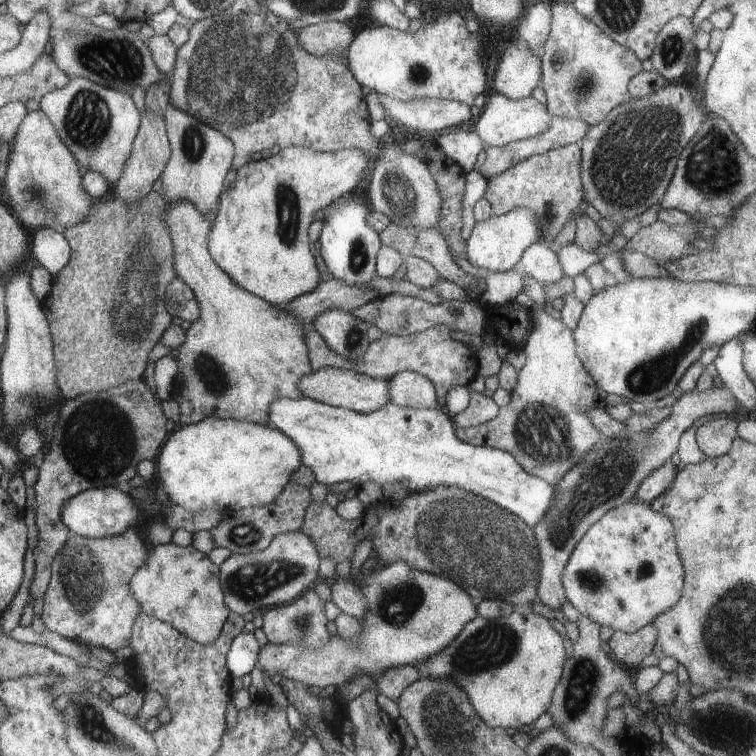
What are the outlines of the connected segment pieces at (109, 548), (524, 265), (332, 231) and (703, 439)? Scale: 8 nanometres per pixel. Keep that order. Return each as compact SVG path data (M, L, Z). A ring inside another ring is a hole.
M135 528L125 530L125 534L119 536L107 536L107 538L81 538L81 536L69 536L67 546L57 554L53 566L51 566L51 580L49 588L43 594L43 612L41 622L47 632L53 632L57 636L63 636L75 644L81 644L85 648L97 648L107 650L111 654L119 654L119 650L125 648L129 638L133 636L133 626L137 618L141 616L141 606L137 600L133 600L133 592L129 588L129 580L141 566L145 566L147 560L147 548L141 538L141 534Z
M541 240L535 242L533 246L529 246L521 258L519 258L519 266L517 270L523 276L529 276L531 280L539 282L541 286L549 286L559 282L565 274L561 272L561 266L557 262L555 252Z
M359 192L351 194L351 200L347 202L331 202L329 206L325 206L321 222L323 226L317 242L321 246L319 258L325 266L325 272L349 286L367 286L371 278L375 278L375 260L381 242L377 232L369 226L369 210Z
M713 418L695 430L697 448L705 458L727 454L733 438L737 438L737 424L733 418Z

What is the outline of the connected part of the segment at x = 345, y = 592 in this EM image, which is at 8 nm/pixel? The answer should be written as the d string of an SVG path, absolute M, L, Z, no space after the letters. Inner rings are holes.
M337 580L327 584L331 590L331 602L341 610L341 614L347 614L355 618L357 622L363 620L367 612L367 602L365 596L361 594L359 586L353 580Z

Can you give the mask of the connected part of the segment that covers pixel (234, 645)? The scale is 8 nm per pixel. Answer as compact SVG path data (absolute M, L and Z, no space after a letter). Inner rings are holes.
M241 632L231 640L229 652L225 656L225 668L231 678L239 678L249 674L255 668L255 660L259 654L259 644L251 632Z

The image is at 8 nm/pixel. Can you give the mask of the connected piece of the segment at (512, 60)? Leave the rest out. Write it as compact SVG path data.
M517 40L507 44L493 74L493 90L509 100L521 100L531 96L539 88L541 58L539 52L517 46Z

